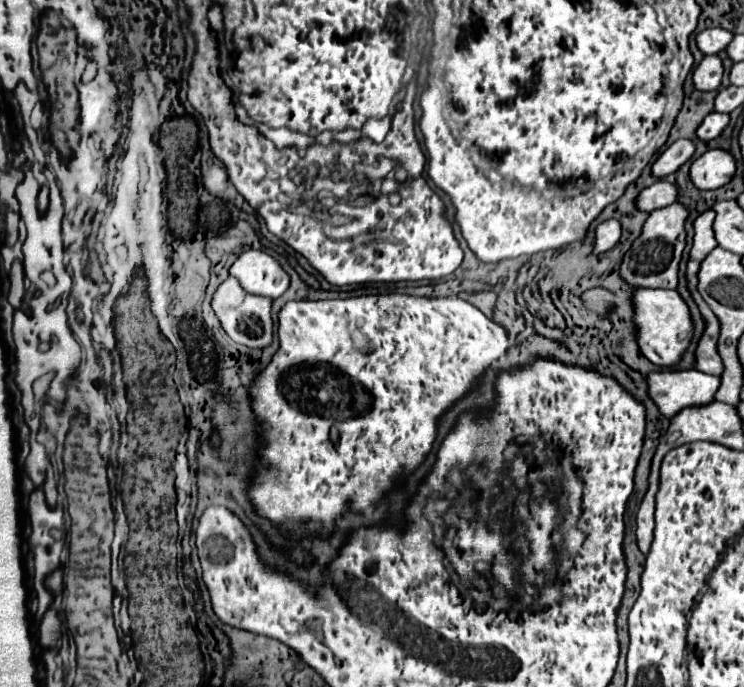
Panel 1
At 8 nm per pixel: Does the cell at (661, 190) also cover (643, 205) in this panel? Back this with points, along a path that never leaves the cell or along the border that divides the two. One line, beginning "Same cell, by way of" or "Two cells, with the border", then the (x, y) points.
Same cell, by way of (650, 194)

